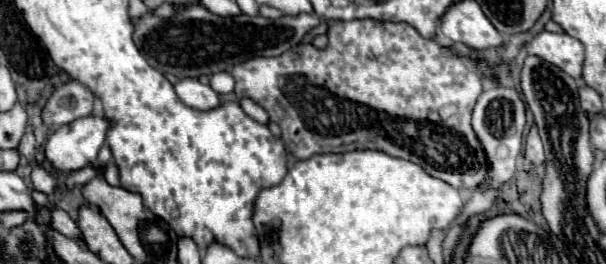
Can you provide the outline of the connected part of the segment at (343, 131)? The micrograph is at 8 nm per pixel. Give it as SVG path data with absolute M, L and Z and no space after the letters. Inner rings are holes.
M356 19L356 21L328 21L328 47L324 51L314 49L312 45L298 45L286 53L282 53L280 57L256 57L256 59L248 59L244 63L238 63L232 69L232 75L236 79L236 87L234 93L238 99L242 97L250 97L252 101L256 101L258 105L262 105L270 119L274 123L280 125L282 129L282 139L286 149L296 157L296 159L308 159L316 153L346 153L352 149L378 149L384 151L392 157L400 157L400 159L408 159L414 161L418 165L422 165L426 169L426 173L430 173L432 177L438 177L442 181L446 181L448 185L456 187L456 189L476 189L478 185L484 183L486 179L486 171L488 171L488 163L486 163L486 155L470 127L470 117L472 117L472 109L476 105L476 99L482 93L482 79L478 75L478 71L466 61L460 59L456 55L452 55L446 47L440 47L434 39L424 39L418 35L418 31L406 23L382 23L382 21L372 21L372 19Z

